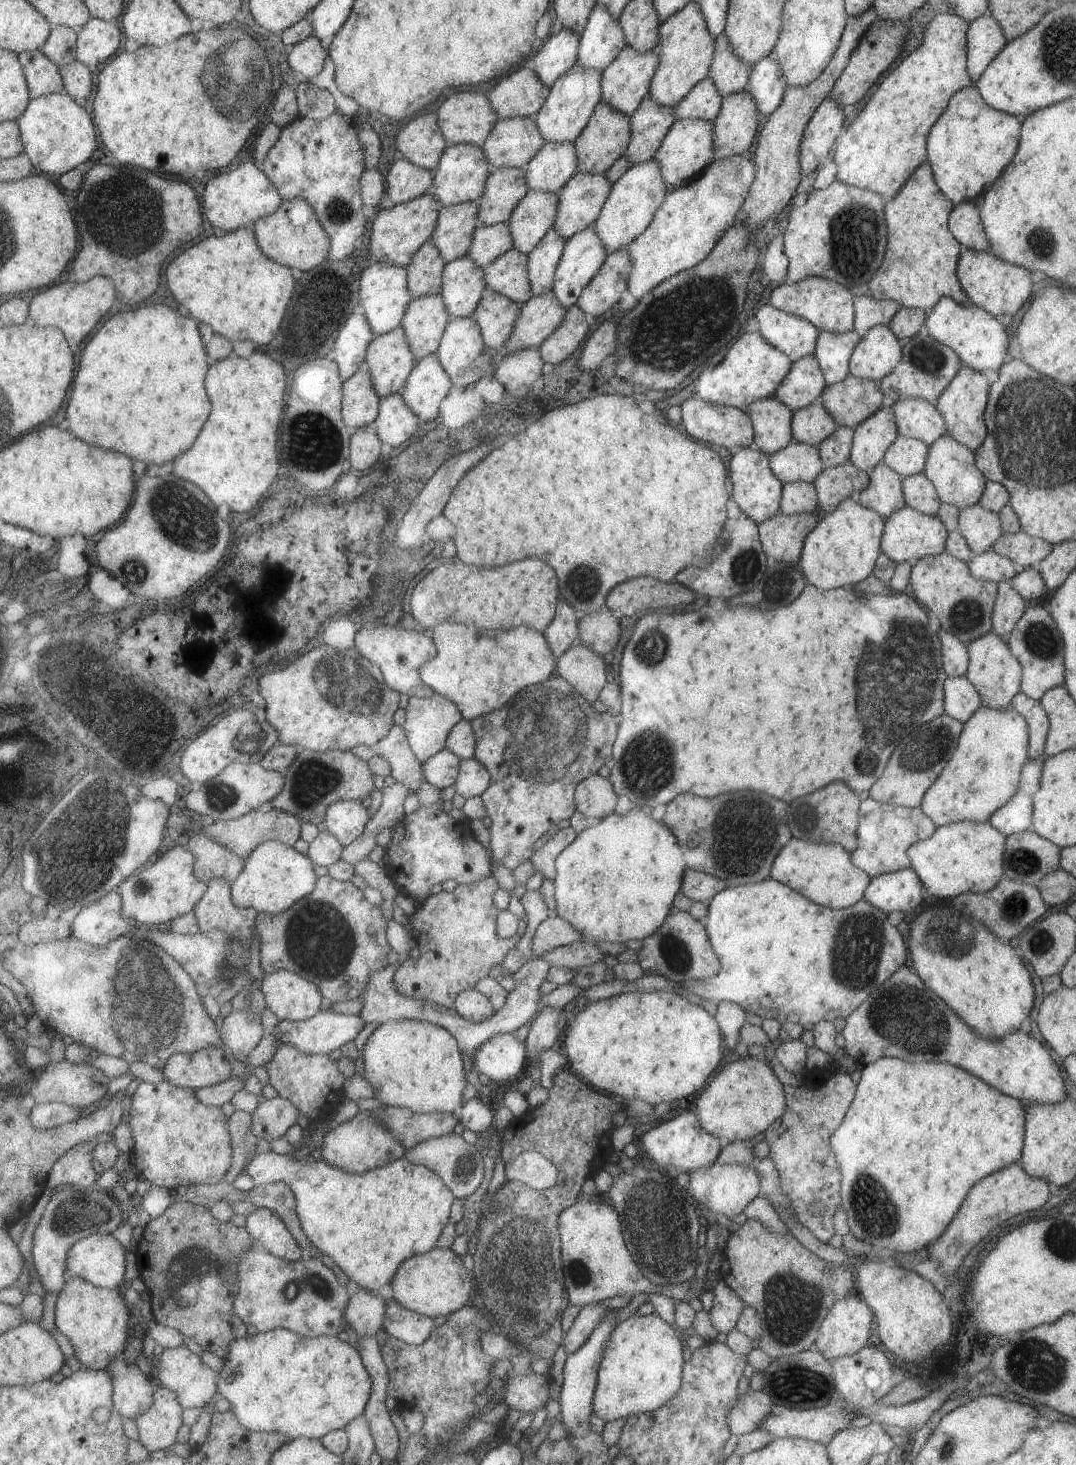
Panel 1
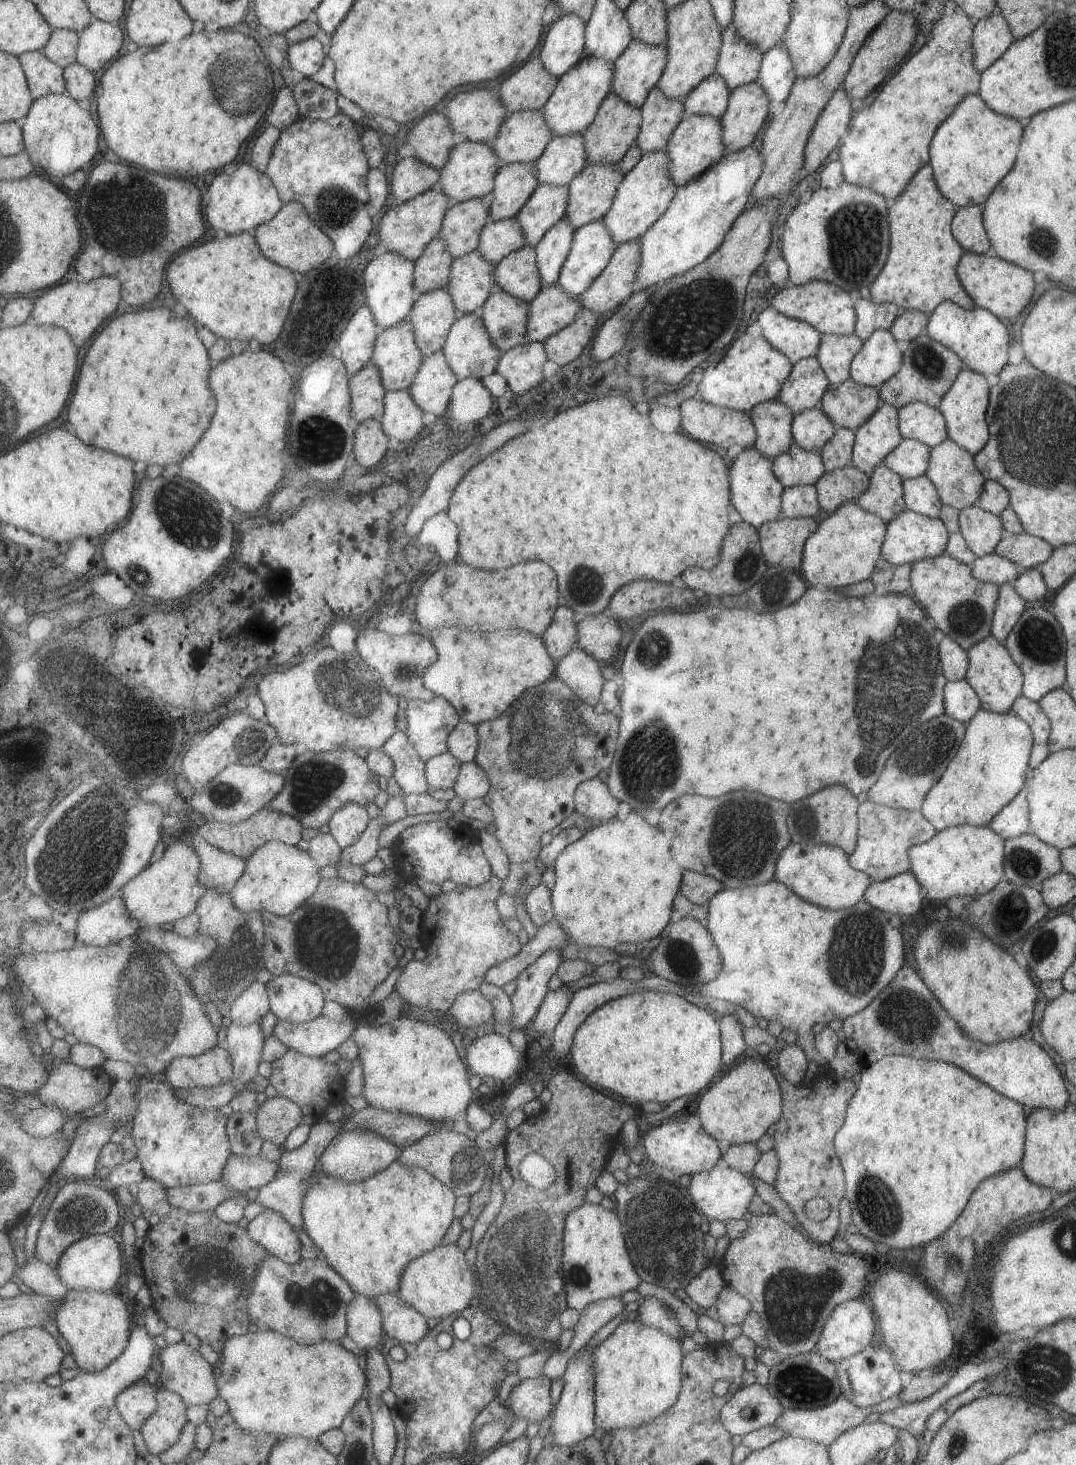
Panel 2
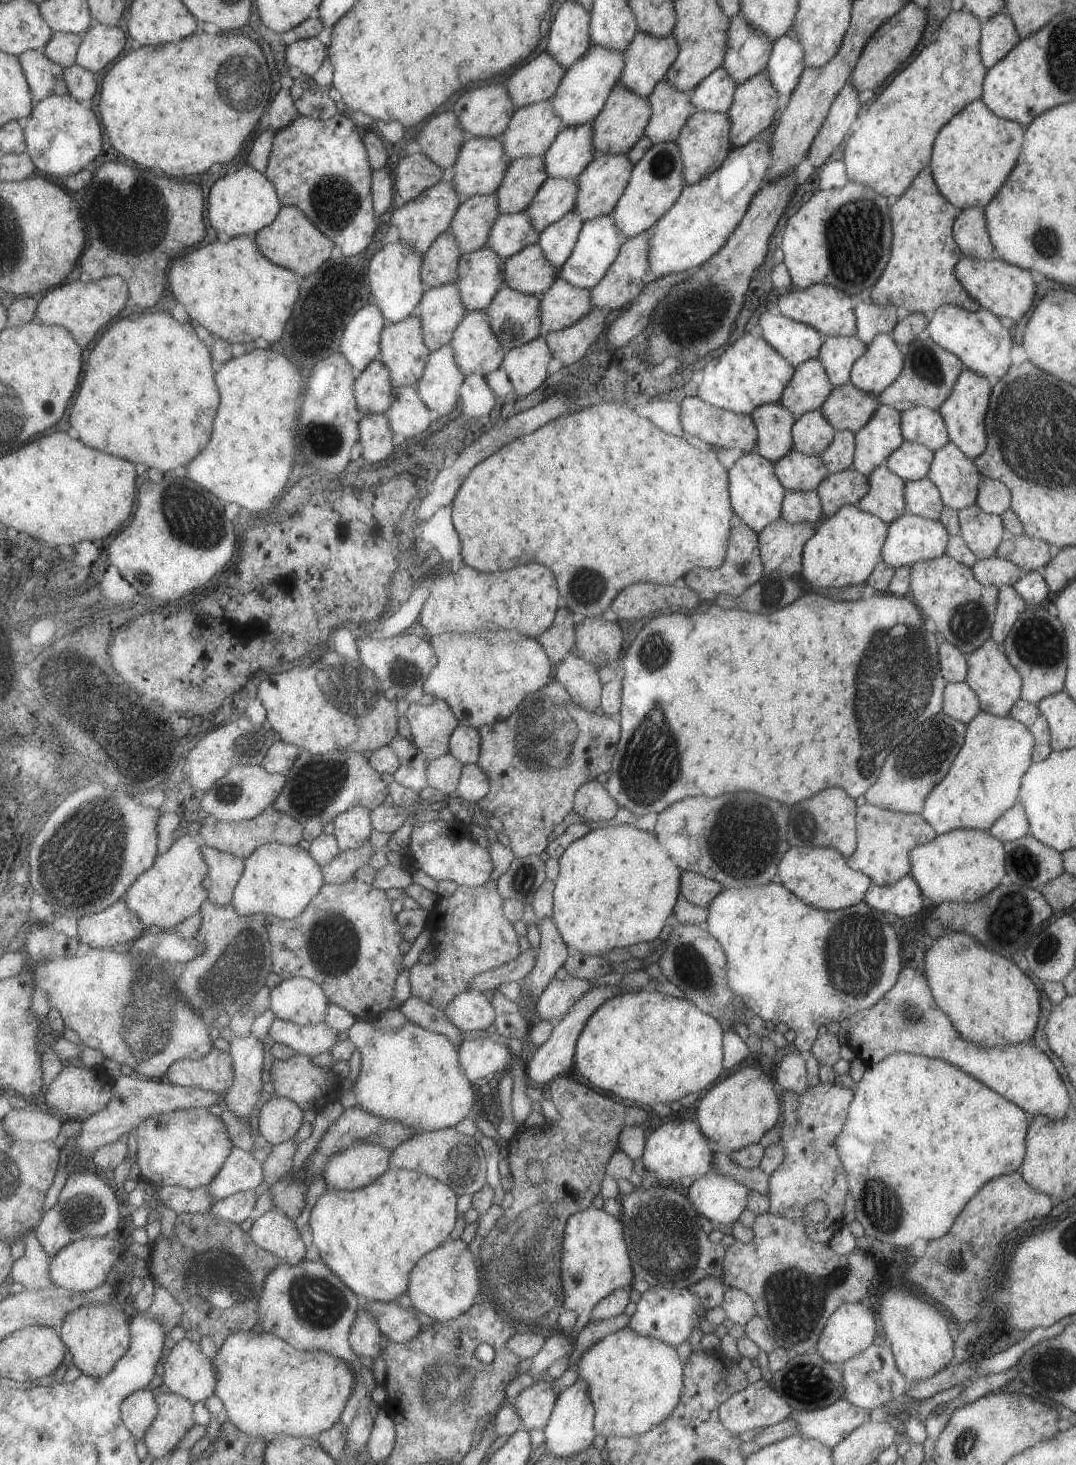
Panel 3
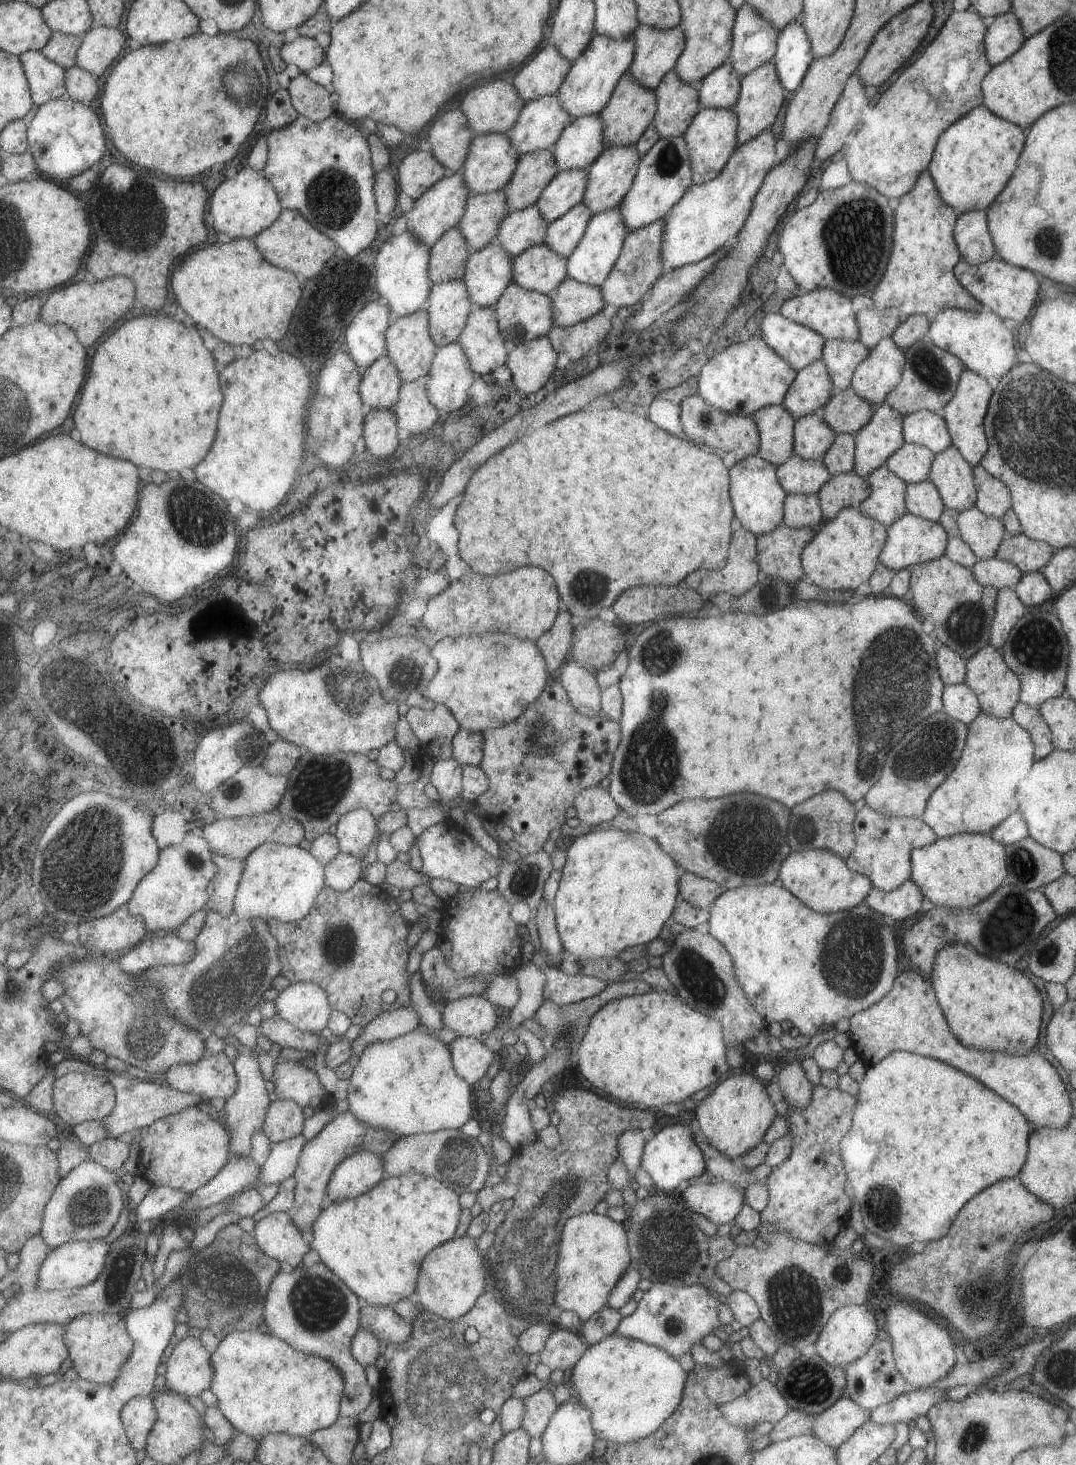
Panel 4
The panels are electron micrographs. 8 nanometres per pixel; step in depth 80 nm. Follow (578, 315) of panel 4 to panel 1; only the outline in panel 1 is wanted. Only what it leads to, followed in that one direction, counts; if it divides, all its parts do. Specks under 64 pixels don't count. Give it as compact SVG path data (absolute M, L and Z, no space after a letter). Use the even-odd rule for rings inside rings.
M545 292L521 306L520 317L516 320L510 338L498 350L500 356L530 347L539 347L559 326L566 316L563 307L552 292Z

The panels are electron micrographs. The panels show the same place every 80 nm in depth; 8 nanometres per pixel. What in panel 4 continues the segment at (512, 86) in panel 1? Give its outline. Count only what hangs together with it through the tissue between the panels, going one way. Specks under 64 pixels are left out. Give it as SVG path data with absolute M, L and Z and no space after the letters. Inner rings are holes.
M548 44L515 74L513 90L526 103L556 94L571 66L572 62Z

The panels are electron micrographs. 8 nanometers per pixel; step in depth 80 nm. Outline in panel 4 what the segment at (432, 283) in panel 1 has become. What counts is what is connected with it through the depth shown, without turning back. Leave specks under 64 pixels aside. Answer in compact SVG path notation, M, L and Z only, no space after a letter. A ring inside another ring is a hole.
M454 227L431 248L429 278L433 284L457 282L465 277L469 261L469 242L461 228Z

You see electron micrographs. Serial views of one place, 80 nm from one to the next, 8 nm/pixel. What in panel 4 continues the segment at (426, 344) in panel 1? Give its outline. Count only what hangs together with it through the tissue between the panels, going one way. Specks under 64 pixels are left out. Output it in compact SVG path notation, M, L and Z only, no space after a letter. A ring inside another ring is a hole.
M464 280L434 284L425 310L429 312L431 338L439 348L461 337L472 308Z

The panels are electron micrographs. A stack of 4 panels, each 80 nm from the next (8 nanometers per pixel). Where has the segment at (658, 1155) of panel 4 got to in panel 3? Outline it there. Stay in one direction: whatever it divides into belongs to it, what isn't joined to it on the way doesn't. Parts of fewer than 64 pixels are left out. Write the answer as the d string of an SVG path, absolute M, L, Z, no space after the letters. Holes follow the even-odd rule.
M674 1120L661 1124L659 1128L655 1128L655 1130L645 1138L643 1153L640 1158L647 1173L652 1175L656 1182L673 1185L680 1178L690 1177L695 1180L704 1176L709 1170L714 1170L713 1152L715 1151L714 1147L712 1147L712 1142L701 1133L696 1120Z

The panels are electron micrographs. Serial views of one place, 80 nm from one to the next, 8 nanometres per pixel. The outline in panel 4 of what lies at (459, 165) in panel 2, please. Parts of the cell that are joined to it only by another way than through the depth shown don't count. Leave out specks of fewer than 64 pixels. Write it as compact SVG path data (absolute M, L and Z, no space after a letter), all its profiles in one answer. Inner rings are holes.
M504 134L476 135L461 171L469 192L476 195L505 189L516 170L517 158Z

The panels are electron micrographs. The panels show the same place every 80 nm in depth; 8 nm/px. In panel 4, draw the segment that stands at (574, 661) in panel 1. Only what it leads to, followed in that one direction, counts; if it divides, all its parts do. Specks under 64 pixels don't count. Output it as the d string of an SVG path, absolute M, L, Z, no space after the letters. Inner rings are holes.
M572 659L563 662L555 678L565 690L572 708L587 717L596 717L600 710L600 690L595 673L577 666Z

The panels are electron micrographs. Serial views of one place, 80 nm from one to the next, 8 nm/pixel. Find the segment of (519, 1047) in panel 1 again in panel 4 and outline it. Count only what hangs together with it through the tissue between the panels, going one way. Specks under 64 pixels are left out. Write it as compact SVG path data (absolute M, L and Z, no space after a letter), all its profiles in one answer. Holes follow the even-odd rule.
M456 1037L449 1045L457 1074L469 1082L469 1086L477 1085L485 1076L492 1060L499 1052L493 1052L489 1046L479 1042L475 1037Z

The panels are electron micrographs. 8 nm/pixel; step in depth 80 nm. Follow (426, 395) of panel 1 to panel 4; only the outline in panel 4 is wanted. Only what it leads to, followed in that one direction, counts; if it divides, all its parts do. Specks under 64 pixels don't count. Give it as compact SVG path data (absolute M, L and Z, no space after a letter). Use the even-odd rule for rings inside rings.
M459 342L439 348L425 386L429 400L439 412L457 412L469 407L469 386L474 372Z

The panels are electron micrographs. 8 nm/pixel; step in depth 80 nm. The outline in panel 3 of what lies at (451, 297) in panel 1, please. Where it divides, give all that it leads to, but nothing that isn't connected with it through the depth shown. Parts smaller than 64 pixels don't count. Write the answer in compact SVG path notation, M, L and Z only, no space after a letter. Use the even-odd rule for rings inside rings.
M482 247L472 253L463 253L459 266L461 300L468 311L485 311L504 283L504 261Z

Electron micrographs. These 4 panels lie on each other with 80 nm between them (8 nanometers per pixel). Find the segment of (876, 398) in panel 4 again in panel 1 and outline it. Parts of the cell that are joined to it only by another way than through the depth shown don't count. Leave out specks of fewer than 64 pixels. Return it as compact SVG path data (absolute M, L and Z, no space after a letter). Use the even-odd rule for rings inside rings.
M887 325L871 326L848 361L848 375L878 383L901 359L901 343Z

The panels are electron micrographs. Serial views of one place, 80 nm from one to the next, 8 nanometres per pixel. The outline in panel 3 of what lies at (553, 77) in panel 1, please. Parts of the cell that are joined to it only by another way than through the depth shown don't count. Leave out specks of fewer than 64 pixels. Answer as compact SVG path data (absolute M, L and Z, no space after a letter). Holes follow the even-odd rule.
M562 1L560 8L553 11L545 52L565 71L584 56L591 45L589 22L590 12L577 6L577 2Z

